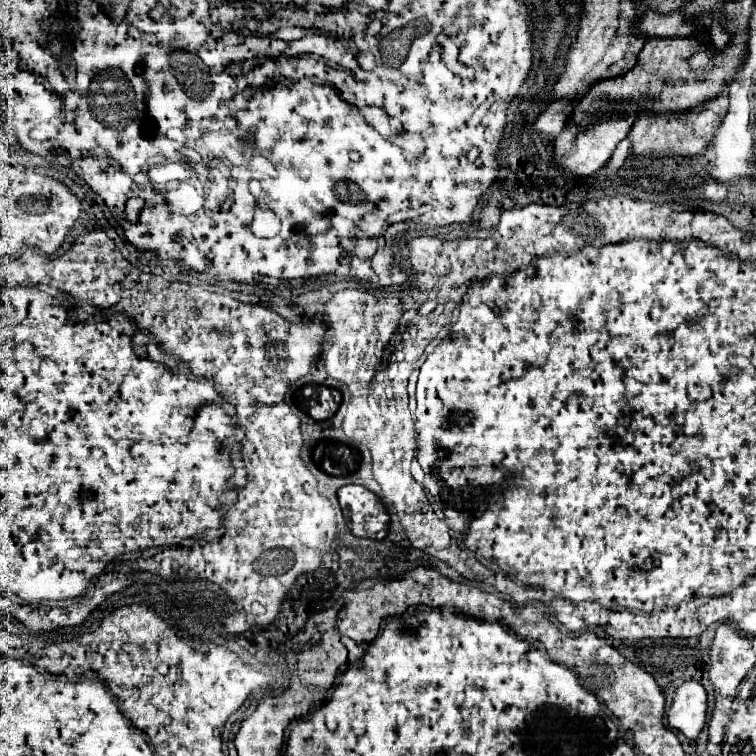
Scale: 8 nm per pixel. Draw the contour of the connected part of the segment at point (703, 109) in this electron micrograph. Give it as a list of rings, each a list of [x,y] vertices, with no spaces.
[[[725,90],[723,94],[719,94],[719,98],[711,98],[711,102],[705,102],[703,106],[695,106],[695,110],[685,110],[683,114],[671,114],[671,118],[667,118],[667,114],[641,114],[629,132],[631,150],[635,154],[643,154],[643,152],[653,152],[653,154],[673,152],[679,156],[699,154],[713,140],[717,126],[723,122],[727,114],[727,106],[729,106],[729,98]]]

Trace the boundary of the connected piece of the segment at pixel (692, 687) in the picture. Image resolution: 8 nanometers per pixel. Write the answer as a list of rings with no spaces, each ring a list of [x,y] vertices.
[[[683,682],[673,698],[669,710],[671,728],[683,732],[687,738],[695,740],[705,728],[707,718],[707,692],[699,682]]]

